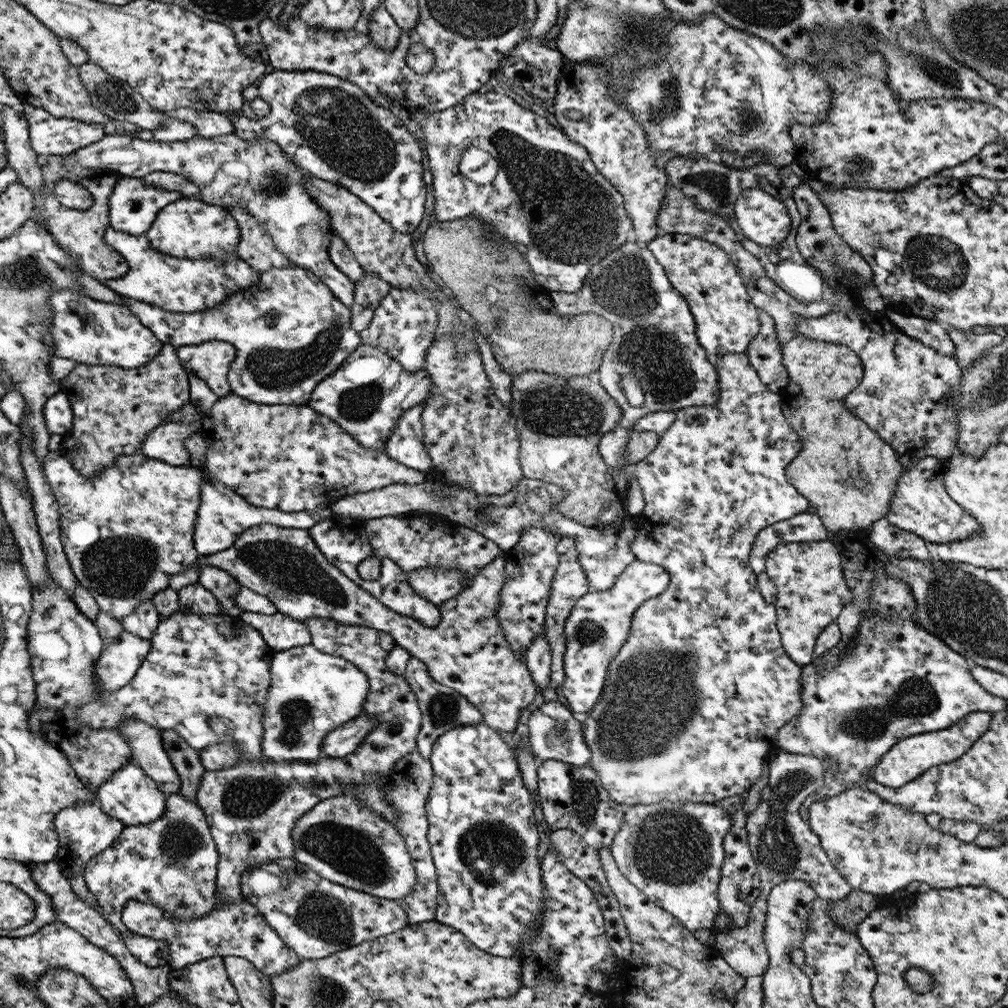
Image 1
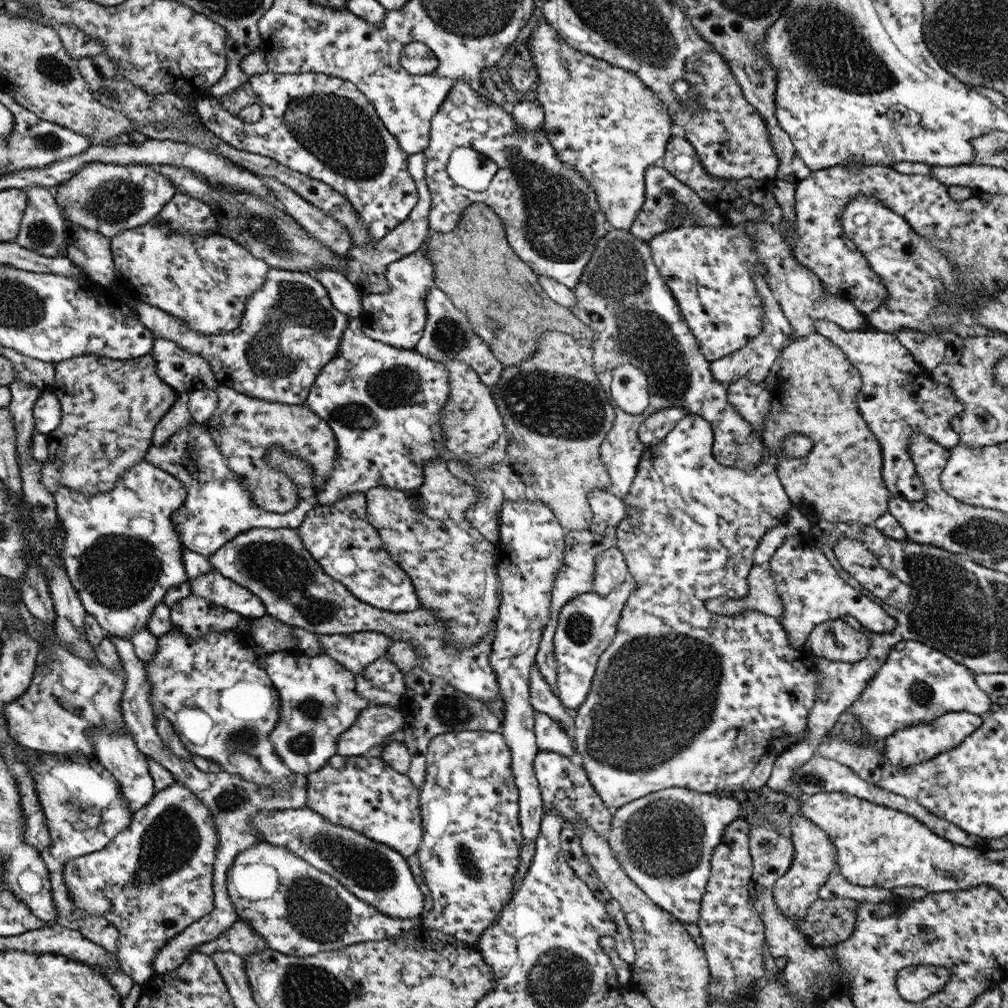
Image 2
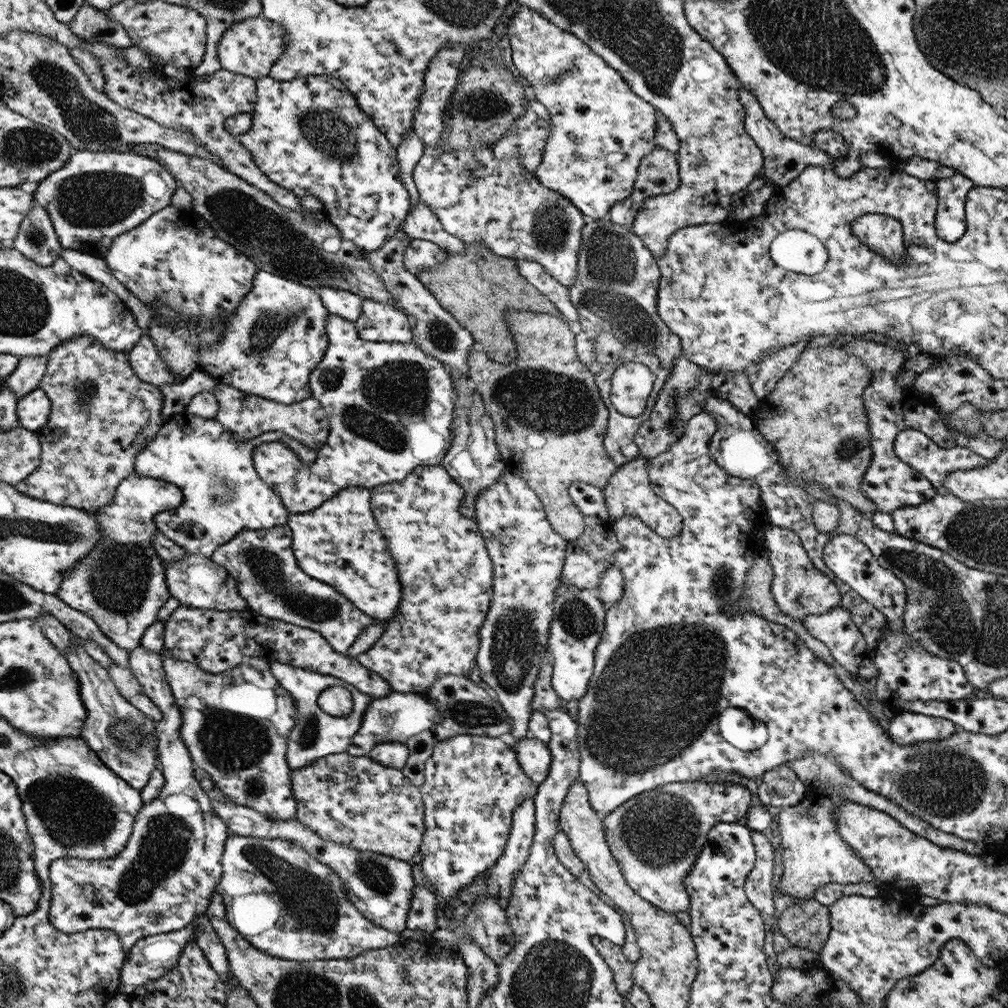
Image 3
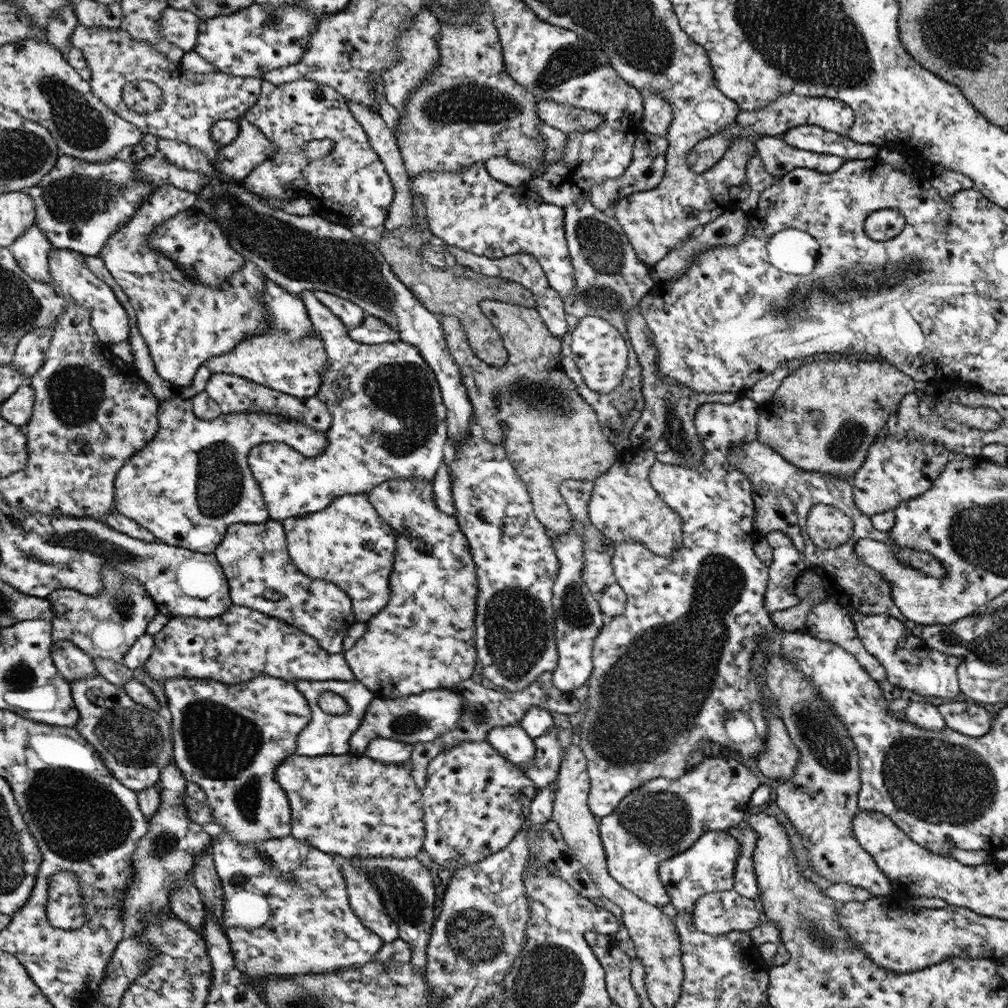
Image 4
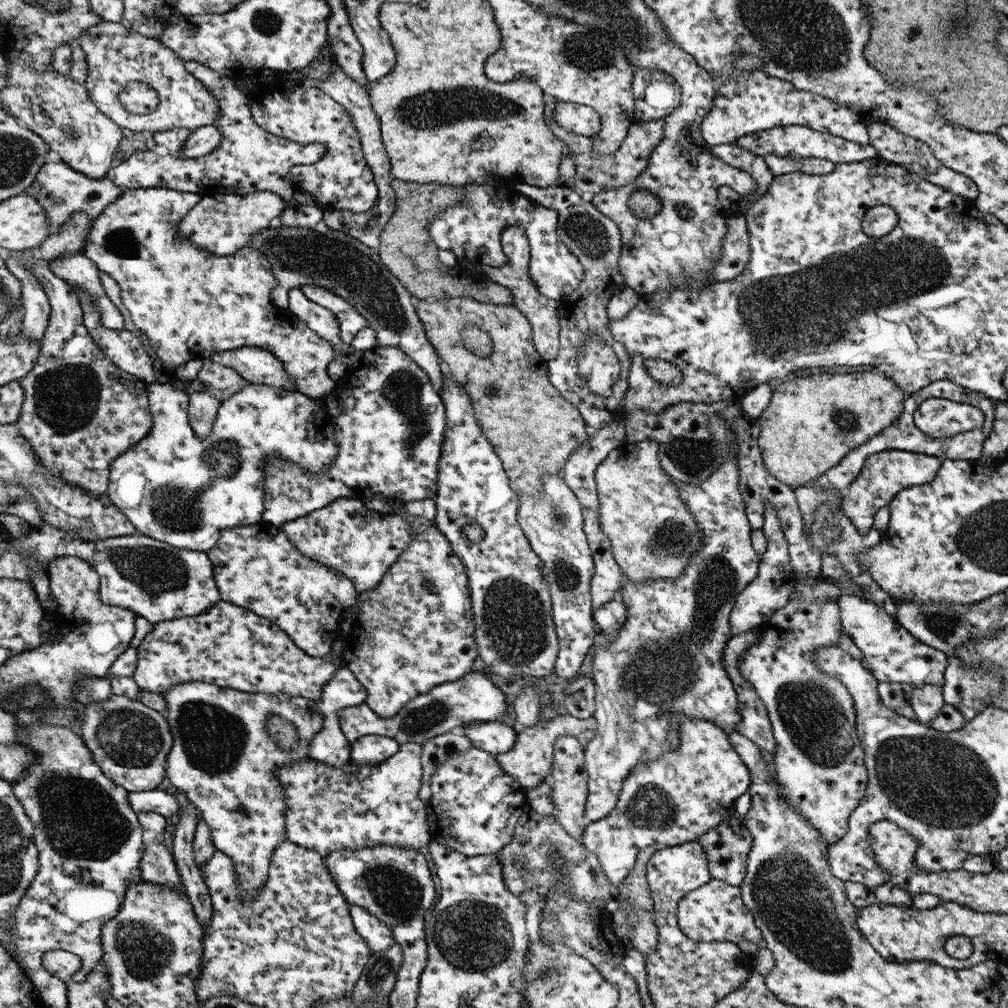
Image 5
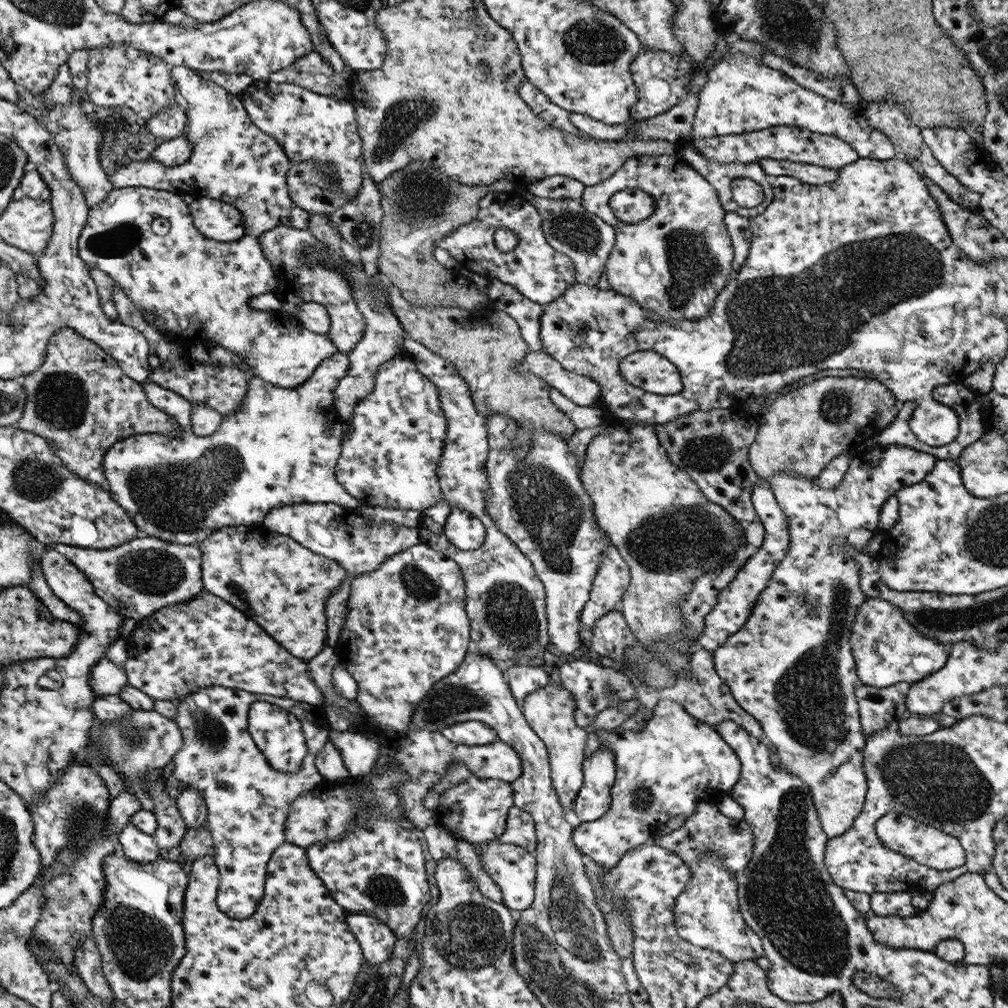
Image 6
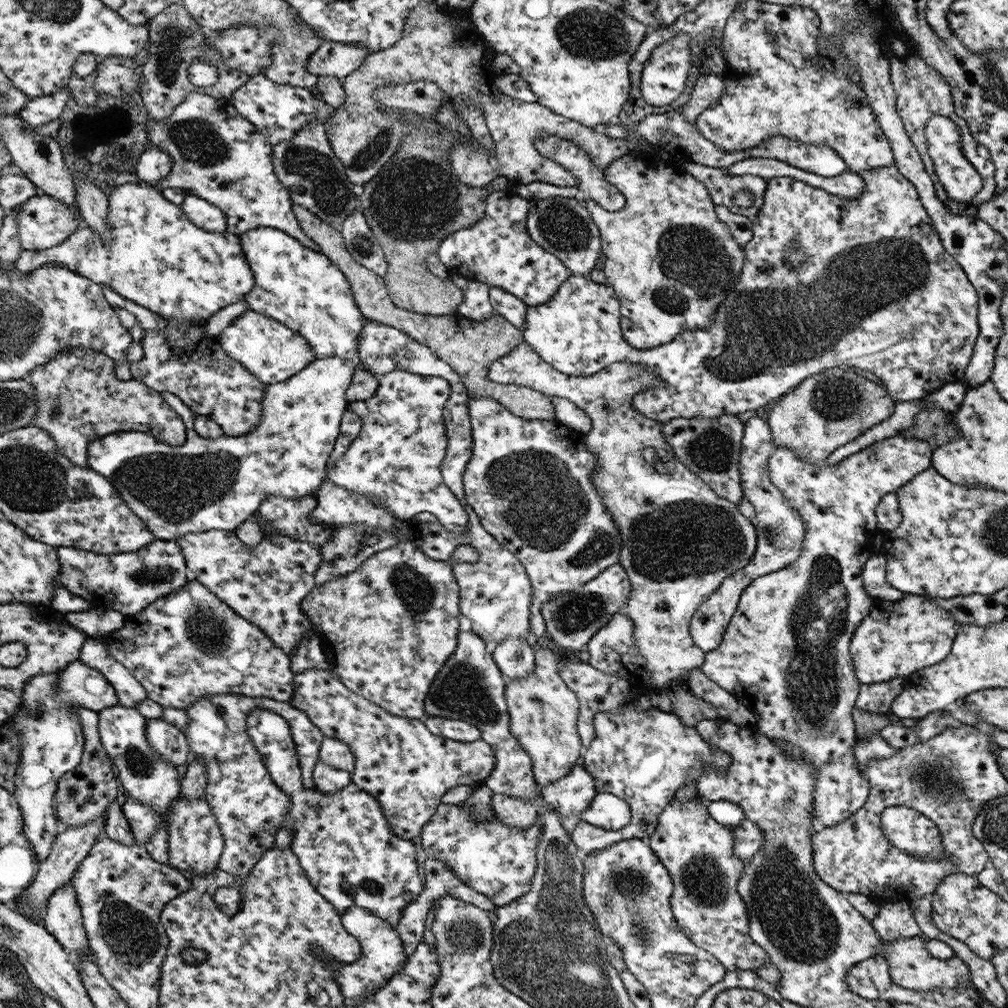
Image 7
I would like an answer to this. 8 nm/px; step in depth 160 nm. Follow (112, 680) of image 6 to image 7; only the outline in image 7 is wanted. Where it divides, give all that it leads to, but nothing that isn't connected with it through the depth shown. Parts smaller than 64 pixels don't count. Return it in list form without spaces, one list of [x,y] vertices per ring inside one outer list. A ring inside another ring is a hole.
[[[81,660],[69,662],[66,667],[57,670],[57,675],[59,676],[57,678],[57,698],[66,704],[87,708],[97,713],[117,705],[118,697],[114,687],[110,686],[109,681],[101,672],[90,668]]]

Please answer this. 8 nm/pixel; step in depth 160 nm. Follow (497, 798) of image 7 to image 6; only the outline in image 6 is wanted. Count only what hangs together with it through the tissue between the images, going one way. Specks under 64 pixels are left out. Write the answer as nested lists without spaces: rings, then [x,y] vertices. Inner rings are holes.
[[[512,807],[506,819],[505,831],[499,836],[499,841],[520,845],[534,853],[537,845],[534,819],[523,810]]]

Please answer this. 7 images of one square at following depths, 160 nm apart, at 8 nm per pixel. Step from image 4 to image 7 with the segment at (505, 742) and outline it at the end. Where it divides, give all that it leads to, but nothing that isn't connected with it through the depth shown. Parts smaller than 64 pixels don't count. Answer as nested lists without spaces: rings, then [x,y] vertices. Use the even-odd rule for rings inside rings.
[[[432,715],[424,716],[422,721],[426,728],[429,728],[429,731],[434,733],[434,736],[446,737],[447,739],[462,741],[463,743],[481,739],[480,729],[472,726],[468,721],[464,722]]]

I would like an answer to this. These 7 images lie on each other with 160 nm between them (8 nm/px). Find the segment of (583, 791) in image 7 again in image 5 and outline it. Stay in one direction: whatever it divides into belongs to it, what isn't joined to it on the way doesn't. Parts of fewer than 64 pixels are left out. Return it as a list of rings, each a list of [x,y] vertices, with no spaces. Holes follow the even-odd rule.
[[[713,414],[713,418],[709,420],[709,428],[711,435],[723,448],[725,462],[721,468],[697,484],[686,484],[673,479],[680,500],[693,512],[694,520],[697,520],[703,535],[703,546],[679,578],[647,578],[643,582],[632,582],[627,577],[619,594],[629,604],[625,627],[618,631],[616,637],[600,646],[592,657],[592,678],[595,682],[593,717],[597,720],[597,727],[595,738],[584,748],[585,765],[589,773],[589,798],[585,804],[585,816],[590,822],[604,819],[613,810],[624,788],[624,782],[634,766],[648,764],[648,761],[656,760],[673,749],[666,740],[668,732],[664,730],[674,730],[682,715],[709,720],[728,733],[736,731],[735,726],[741,721],[734,685],[722,667],[722,649],[732,637],[730,612],[736,604],[738,594],[758,574],[761,554],[754,552],[751,545],[752,526],[746,517],[742,494],[738,491],[739,470],[735,462],[737,444],[733,441],[733,426],[725,418]]]

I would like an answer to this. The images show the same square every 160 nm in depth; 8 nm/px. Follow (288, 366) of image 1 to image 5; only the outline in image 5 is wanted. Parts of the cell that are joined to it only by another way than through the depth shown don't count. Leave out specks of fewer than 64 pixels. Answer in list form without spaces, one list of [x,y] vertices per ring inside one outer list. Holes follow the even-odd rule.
[[[246,346],[215,352],[209,357],[218,364],[236,369],[250,383],[270,385],[290,392],[297,391],[278,357],[265,348]]]

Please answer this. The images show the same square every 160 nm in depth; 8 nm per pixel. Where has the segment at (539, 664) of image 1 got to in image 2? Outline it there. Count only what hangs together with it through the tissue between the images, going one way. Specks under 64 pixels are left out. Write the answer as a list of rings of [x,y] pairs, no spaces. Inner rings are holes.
[[[536,663],[532,668],[531,675],[531,700],[536,711],[543,712],[544,714],[548,713],[572,737],[574,720],[566,713],[561,699],[553,693],[550,685],[542,678]]]

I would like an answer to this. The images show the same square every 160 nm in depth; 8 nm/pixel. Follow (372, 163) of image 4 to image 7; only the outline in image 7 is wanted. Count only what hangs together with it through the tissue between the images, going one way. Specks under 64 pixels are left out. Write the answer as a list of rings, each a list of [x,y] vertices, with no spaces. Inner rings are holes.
[[[266,76],[250,77],[248,82],[238,88],[231,96],[232,104],[246,120],[256,125],[270,142],[276,146],[278,142],[290,143],[298,129],[308,127],[318,119],[324,126],[330,115],[336,110],[326,104],[320,96],[313,96],[310,90],[290,85],[280,85]]]

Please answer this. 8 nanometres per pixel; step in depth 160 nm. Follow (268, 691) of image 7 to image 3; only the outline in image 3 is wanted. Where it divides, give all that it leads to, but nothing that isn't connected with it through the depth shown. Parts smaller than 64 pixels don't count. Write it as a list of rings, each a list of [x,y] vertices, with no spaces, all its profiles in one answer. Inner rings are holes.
[[[180,606],[164,622],[165,654],[171,654],[182,661],[193,662],[210,674],[233,670],[235,666],[245,662],[247,656],[253,656],[269,662],[292,664],[296,668],[321,672],[324,676],[333,676],[354,685],[372,699],[385,697],[393,691],[379,674],[360,664],[354,657],[336,652],[333,645],[320,633],[313,629],[301,628],[300,625],[262,616],[252,609],[220,611]]]

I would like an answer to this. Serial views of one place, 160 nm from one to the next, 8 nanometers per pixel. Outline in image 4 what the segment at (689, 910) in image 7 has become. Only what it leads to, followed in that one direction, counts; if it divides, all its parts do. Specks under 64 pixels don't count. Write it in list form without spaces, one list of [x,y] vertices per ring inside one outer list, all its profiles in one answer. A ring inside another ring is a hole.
[[[734,889],[702,895],[693,908],[693,923],[700,932],[718,937],[734,930],[752,931],[762,924],[754,900]]]

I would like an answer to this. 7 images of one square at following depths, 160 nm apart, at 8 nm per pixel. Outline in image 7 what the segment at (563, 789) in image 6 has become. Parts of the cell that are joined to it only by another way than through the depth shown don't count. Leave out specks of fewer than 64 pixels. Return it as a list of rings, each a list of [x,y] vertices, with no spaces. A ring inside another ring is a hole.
[[[535,650],[534,662],[533,673],[507,682],[505,700],[512,714],[512,733],[533,760],[537,784],[546,786],[571,773],[582,756],[581,735],[577,731],[581,704],[577,693],[558,676],[558,660],[552,651]]]

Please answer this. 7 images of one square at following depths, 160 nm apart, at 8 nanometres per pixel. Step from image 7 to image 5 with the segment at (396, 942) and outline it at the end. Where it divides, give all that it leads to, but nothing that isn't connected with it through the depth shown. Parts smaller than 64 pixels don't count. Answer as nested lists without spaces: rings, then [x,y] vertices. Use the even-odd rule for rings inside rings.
[[[352,904],[349,911],[352,913],[357,932],[361,933],[361,936],[368,941],[373,952],[389,950],[396,942],[393,930],[385,921],[378,920],[378,917],[374,916],[373,913],[355,904]]]

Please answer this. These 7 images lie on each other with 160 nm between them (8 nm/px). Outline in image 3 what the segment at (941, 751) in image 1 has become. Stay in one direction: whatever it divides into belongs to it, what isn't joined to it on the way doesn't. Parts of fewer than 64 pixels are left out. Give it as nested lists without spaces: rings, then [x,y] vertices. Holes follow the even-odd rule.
[[[893,712],[887,733],[901,745],[944,740],[960,730],[951,720],[918,713]]]

